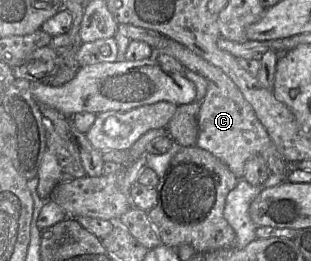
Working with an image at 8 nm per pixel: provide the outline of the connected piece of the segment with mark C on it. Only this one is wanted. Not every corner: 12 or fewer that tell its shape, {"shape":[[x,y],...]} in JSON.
{"shape":[[168,37],[155,48],[207,80],[197,147],[238,179],[246,161],[288,174],[252,106],[221,69]]}

